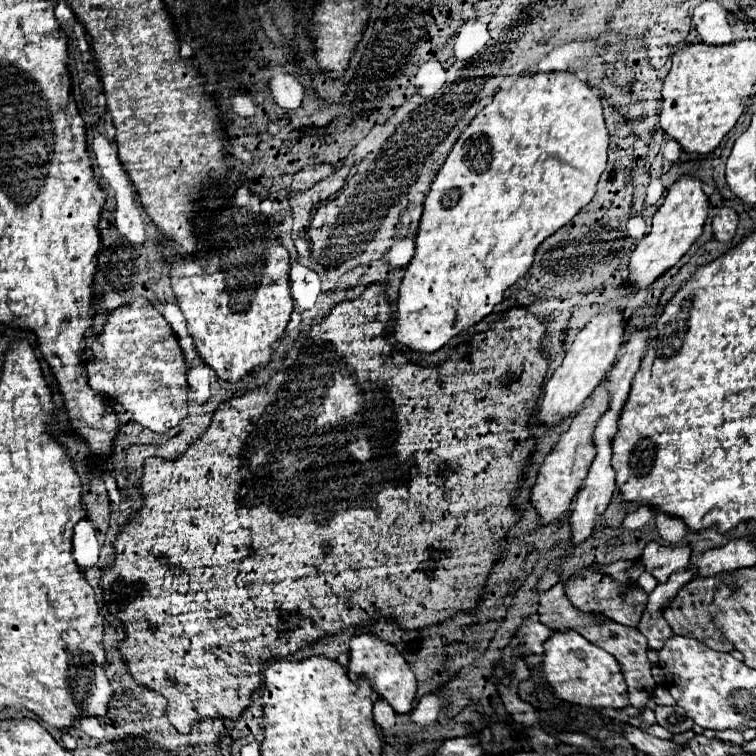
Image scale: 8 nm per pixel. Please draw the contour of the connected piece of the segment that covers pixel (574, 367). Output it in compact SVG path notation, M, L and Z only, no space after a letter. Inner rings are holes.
M605 304L605 308L591 316L591 320L583 326L583 330L573 340L571 348L565 352L563 362L555 368L553 376L545 382L545 396L539 410L539 420L545 424L559 424L565 416L579 410L581 402L587 398L587 394L605 378L605 374L611 370L611 366L617 360L617 352L623 344L627 320L621 310L611 308Z

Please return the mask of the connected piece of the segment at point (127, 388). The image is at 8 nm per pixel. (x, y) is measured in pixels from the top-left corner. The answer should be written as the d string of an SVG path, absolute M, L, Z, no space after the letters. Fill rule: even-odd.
M137 296L107 314L103 332L91 344L91 354L85 362L89 386L105 396L115 410L129 412L137 424L157 434L175 428L187 416L189 368L191 362L179 338L145 296Z

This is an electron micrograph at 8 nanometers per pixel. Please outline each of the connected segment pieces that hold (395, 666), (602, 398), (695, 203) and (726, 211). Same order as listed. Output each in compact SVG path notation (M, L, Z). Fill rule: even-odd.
M365 632L365 634L359 634L359 636L353 636L351 638L351 650L349 650L349 666L347 666L347 672L351 672L351 680L355 680L357 676L367 676L371 680L371 686L373 690L385 698L395 712L409 712L413 708L413 698L415 698L415 692L417 692L417 684L415 684L415 676L407 664L407 660L401 656L401 652L377 638L375 634L371 632Z
M601 388L595 394L593 402L575 414L567 432L559 438L557 446L551 450L551 454L541 464L537 482L531 492L531 502L533 502L533 508L541 514L541 518L545 522L553 522L553 520L561 518L571 508L575 494L583 486L583 478L587 476L587 468L595 456L595 448L593 448L593 440L591 440L593 428L595 428L595 422L599 420L599 416L607 410L607 406L609 406L609 394L605 388Z
M681 176L667 192L665 202L657 208L653 222L651 222L651 232L645 234L637 248L631 254L629 260L629 282L635 284L635 288L647 288L653 284L667 268L675 266L679 258L693 246L693 242L701 236L703 224L707 218L707 208L709 208L709 198L703 192L703 182L695 176Z
M723 206L723 208L717 212L717 216L713 218L713 234L715 234L715 238L721 240L721 242L731 240L733 234L735 234L737 224L739 224L737 212L735 212L733 208Z

